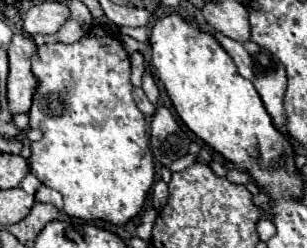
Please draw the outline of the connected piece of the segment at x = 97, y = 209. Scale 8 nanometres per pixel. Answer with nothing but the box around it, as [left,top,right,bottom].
[29,29,155,225]

